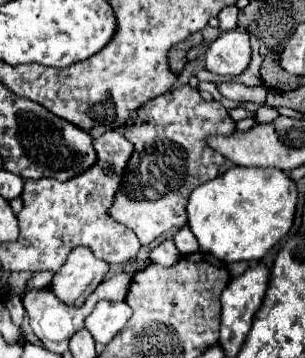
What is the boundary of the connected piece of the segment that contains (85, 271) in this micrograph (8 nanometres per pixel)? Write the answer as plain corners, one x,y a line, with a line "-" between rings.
76,247
60,273
52,279
52,293
66,305
80,307
108,273
108,263
96,259
88,247

